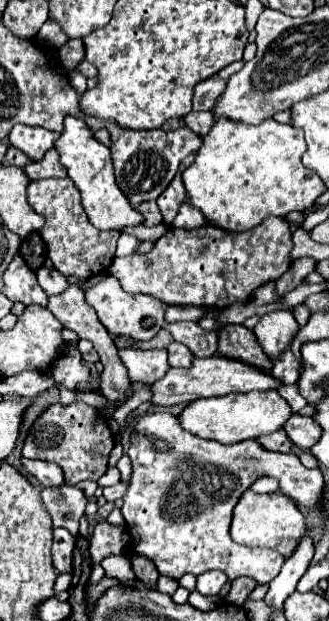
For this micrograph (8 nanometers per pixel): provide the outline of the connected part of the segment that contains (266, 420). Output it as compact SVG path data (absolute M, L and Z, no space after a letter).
M251 391L251 393L231 393L225 397L197 399L189 403L179 415L179 423L193 435L201 439L215 439L219 443L239 443L245 439L257 439L261 435L273 433L283 427L291 417L289 403L277 391Z

